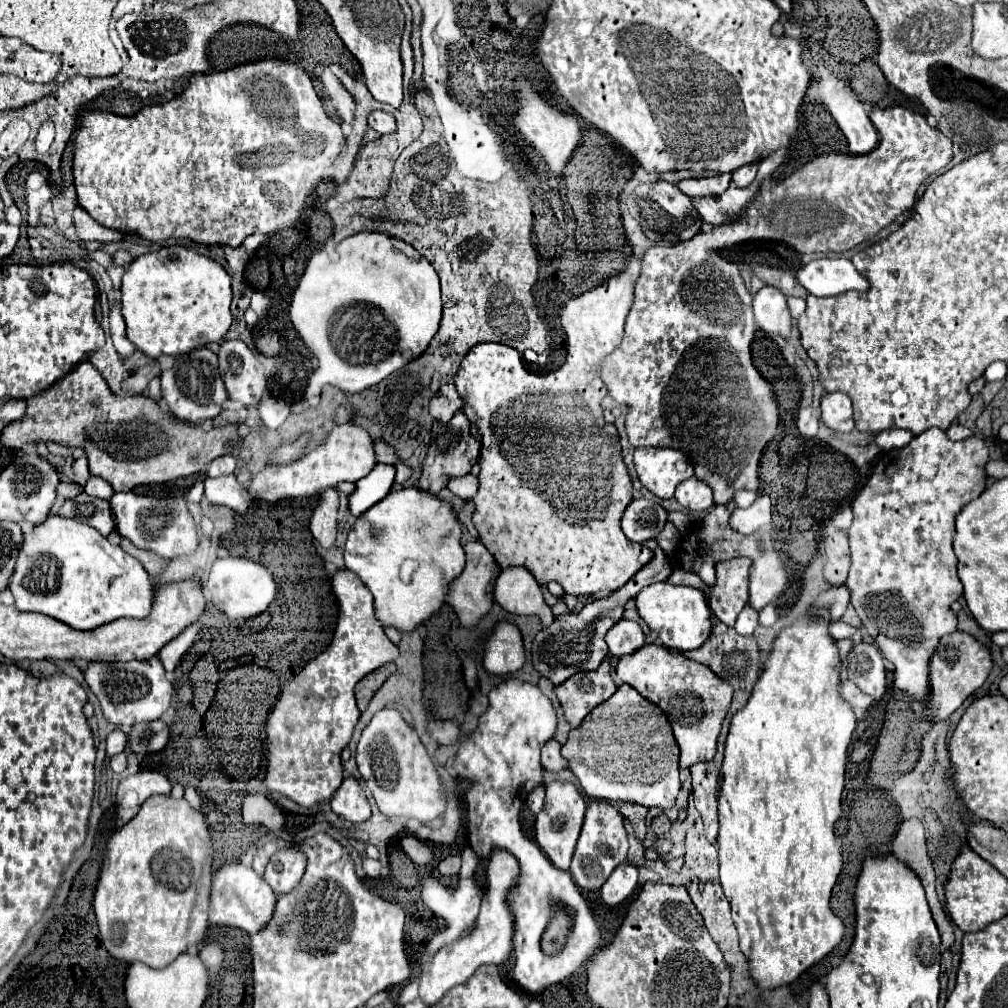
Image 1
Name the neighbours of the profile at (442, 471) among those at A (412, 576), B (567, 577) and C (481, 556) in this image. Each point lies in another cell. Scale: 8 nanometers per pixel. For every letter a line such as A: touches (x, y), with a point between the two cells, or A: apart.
A: touches (427, 492)
B: touches (479, 449)
C: apart

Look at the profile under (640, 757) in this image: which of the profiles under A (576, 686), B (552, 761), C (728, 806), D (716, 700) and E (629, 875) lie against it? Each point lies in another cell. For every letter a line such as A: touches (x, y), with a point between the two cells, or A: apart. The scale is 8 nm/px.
A: touches (594, 708)
B: touches (563, 756)
C: apart
D: touches (665, 716)
E: apart

